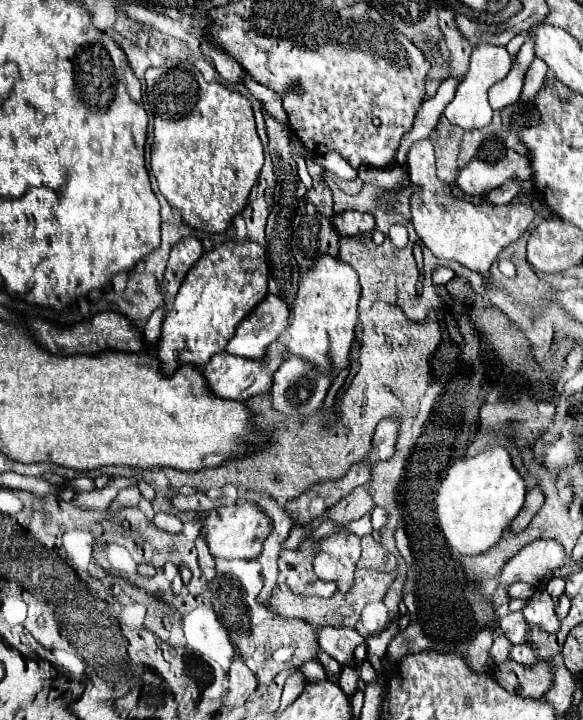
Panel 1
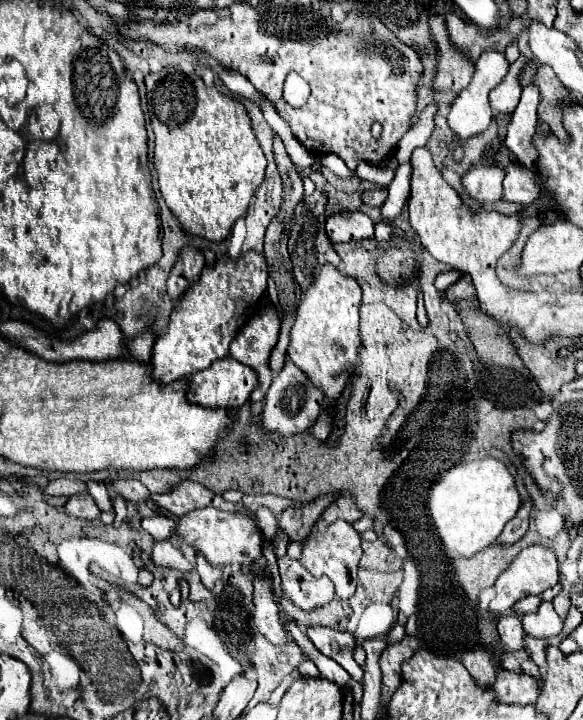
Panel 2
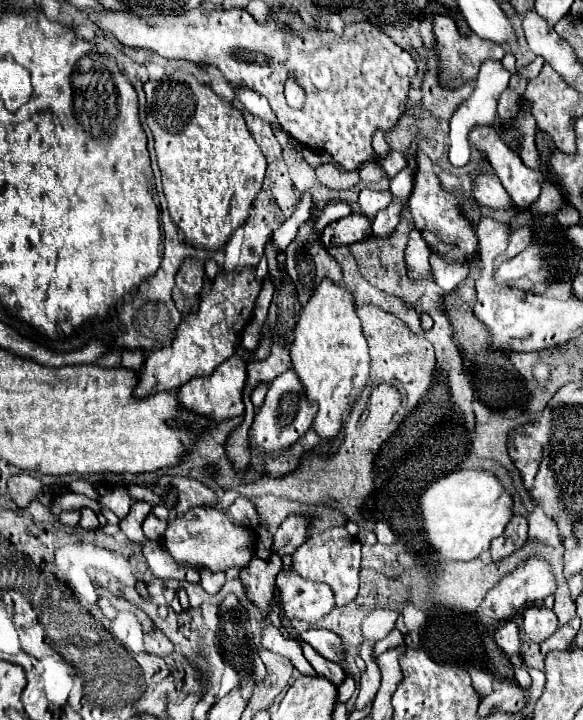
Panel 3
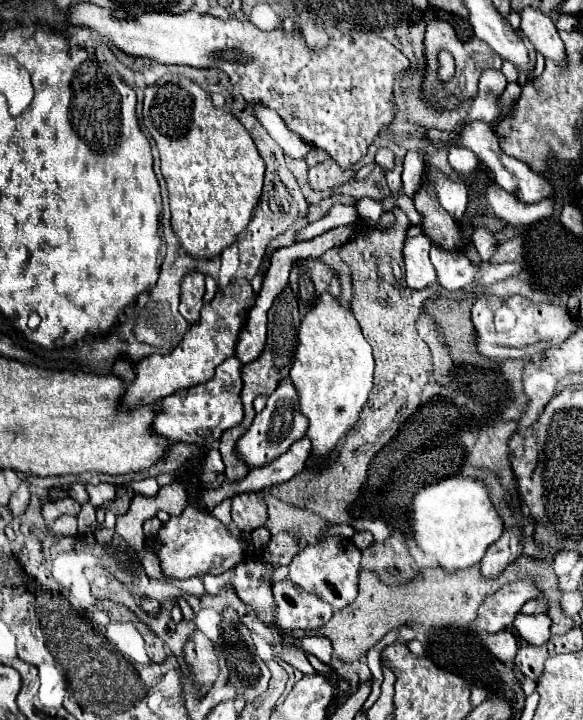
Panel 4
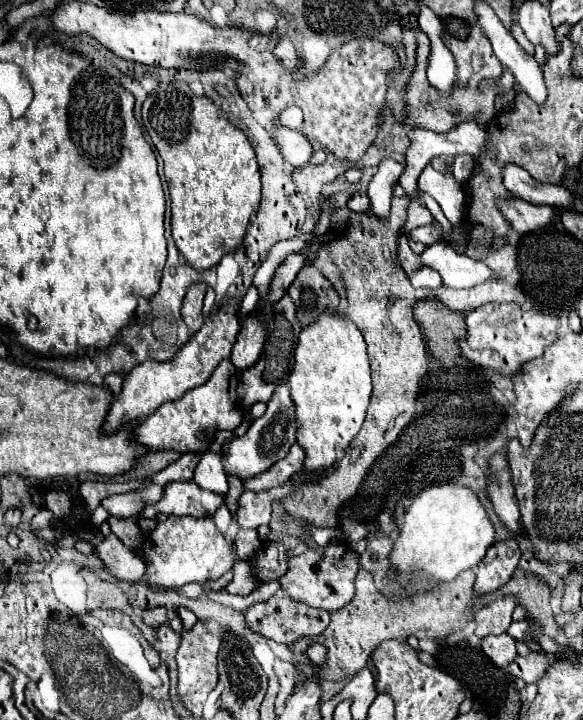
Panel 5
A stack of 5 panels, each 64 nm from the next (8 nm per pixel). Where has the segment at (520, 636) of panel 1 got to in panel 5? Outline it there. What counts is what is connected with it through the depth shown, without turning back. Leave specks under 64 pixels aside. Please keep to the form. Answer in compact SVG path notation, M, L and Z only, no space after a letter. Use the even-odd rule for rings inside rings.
M506 632L498 636L486 636L482 640L482 650L500 668L508 666L516 658L516 642Z

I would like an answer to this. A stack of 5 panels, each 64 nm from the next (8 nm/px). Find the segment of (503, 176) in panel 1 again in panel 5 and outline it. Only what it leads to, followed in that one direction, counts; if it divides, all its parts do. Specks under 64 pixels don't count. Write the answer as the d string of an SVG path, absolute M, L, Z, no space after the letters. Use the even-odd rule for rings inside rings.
M498 198L496 200L496 206L502 212L502 216L508 220L508 224L518 234L540 230L554 216L552 206L548 204L528 204L524 200L520 200L520 198Z

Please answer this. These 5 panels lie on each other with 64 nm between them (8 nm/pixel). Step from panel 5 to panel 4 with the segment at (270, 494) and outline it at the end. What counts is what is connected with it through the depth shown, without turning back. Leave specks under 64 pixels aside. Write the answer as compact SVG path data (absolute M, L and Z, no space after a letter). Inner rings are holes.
M238 494L232 500L232 520L242 532L264 526L266 504L258 494Z

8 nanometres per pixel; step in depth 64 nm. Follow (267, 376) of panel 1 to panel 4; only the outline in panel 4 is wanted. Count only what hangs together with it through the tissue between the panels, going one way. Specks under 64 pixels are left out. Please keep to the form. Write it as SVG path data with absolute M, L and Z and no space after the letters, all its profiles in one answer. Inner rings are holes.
M232 356L216 368L216 374L206 384L196 384L182 392L170 394L160 402L160 410L154 420L154 430L172 442L194 442L204 446L214 446L224 430L238 426L244 416L240 402L242 390L242 362Z

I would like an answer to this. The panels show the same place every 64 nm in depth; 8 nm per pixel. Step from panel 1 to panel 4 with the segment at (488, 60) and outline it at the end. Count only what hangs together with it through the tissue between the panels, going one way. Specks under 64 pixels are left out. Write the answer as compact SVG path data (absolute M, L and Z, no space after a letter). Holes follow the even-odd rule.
M486 68L482 72L482 78L480 78L480 84L478 84L478 94L476 98L472 100L472 106L468 108L468 114L466 114L466 122L462 124L468 124L468 122L474 122L474 120L482 120L482 122L488 122L492 124L498 116L500 116L500 108L498 108L498 98L500 94L504 92L506 88L506 78L500 70L490 70ZM452 146L452 148L448 150L448 160L450 160L450 166L452 166L460 176L470 174L470 172L478 166L478 158L476 158L470 150L466 150L466 148L462 148L462 146Z

